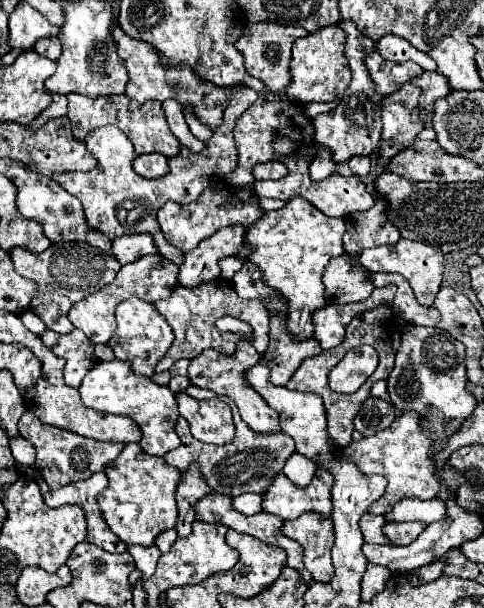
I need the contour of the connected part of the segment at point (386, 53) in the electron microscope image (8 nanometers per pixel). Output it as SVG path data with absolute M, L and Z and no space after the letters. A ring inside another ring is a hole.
M384 35L374 43L376 51L394 63L404 63L404 61L414 61L418 63L422 69L436 69L436 63L432 59L428 59L428 55L424 55L422 51L416 51L416 47L412 47L406 39L400 39L396 35Z

